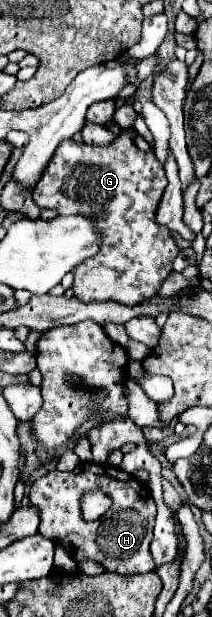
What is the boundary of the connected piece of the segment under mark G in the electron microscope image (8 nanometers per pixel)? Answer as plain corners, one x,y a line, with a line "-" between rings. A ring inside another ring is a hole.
130,129
130,131
122,131
122,135
116,137
114,143
110,143
110,145
106,145
106,147
92,147
92,145
86,145
86,143
78,145
78,143
74,143
72,139
70,139
70,141
62,141
62,145
58,145
54,157
50,159
48,169
44,171
42,179
38,181
33,192
33,200
40,209
54,209
58,215
78,215
78,213
82,213
82,217
86,215
86,217
94,217
94,221
98,221
98,233
102,233
102,249
98,249
98,253
96,253
94,257
82,261
82,265
74,267
74,271
72,271
72,275
74,275
74,285
72,285
74,297
80,299
80,301
84,301
84,303
90,303
90,301
116,301
116,303
122,303
122,305
138,305
138,303
146,301
146,297
154,297
154,293
158,293
160,285
164,283
164,279
172,273
172,263
174,263
174,259
178,257
178,253
182,251
182,249
176,245
174,237
170,235
170,229
166,229
164,225
158,225
158,223
156,223
158,201
162,199
162,193
164,193
166,185
168,185
166,175
164,175
164,167
162,167
162,163
158,163
154,151
148,151
148,153
140,151
140,149
134,145
134,139
132,139
132,137
134,137
134,131
132,131
132,129

